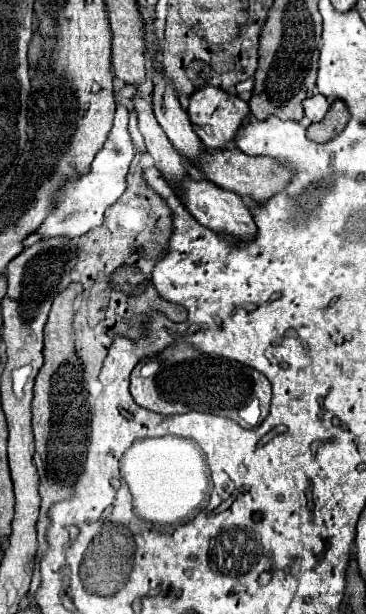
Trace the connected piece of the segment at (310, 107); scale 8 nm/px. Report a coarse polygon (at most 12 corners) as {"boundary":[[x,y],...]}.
{"boundary":[[320,93],[304,101],[304,113],[312,123],[324,119],[330,103]]}

